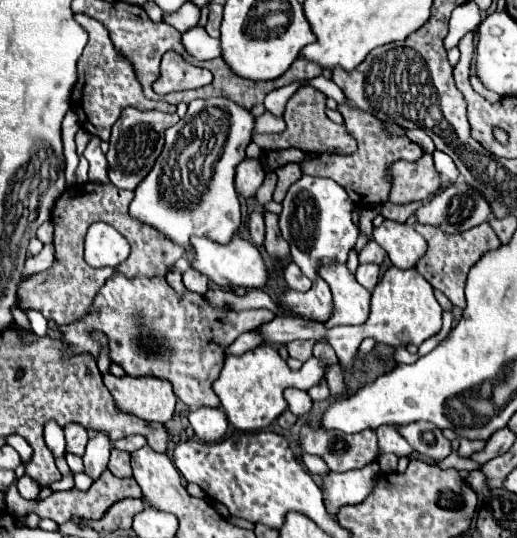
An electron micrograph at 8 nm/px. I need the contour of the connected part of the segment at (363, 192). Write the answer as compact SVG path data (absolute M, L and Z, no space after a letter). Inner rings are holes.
M340 103L338 111L342 113L348 131L358 141L358 149L352 155L314 153L310 159L300 161L302 173L312 175L312 177L334 179L338 185L342 185L348 191L350 199L358 207L378 207L378 205L388 201L388 195L390 195L390 189L392 189L392 177L390 177L390 171L388 171L390 165L398 159L416 161L416 159L422 157L422 149L414 141L410 141L406 135L388 133L384 123L378 117L374 117L372 113L360 111L360 109L356 109L354 105L348 105L348 103Z

